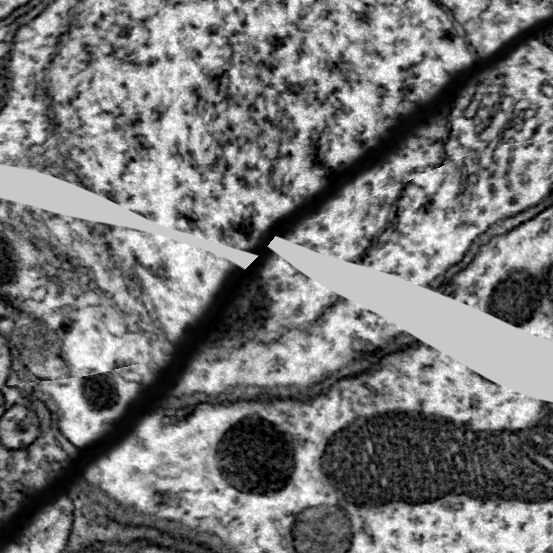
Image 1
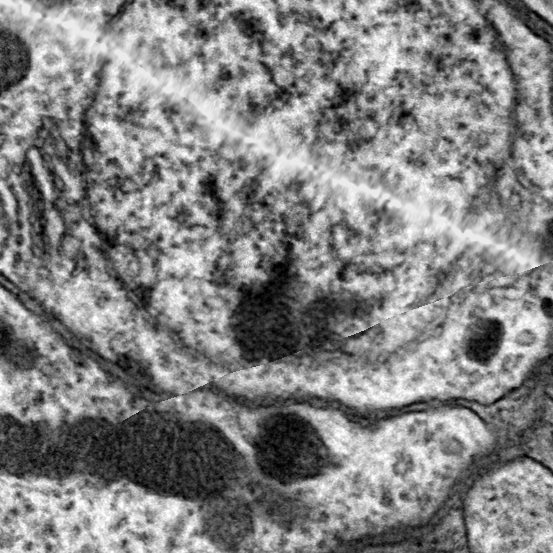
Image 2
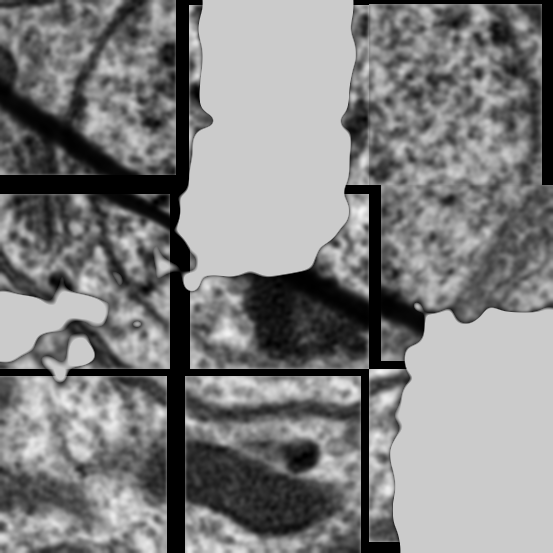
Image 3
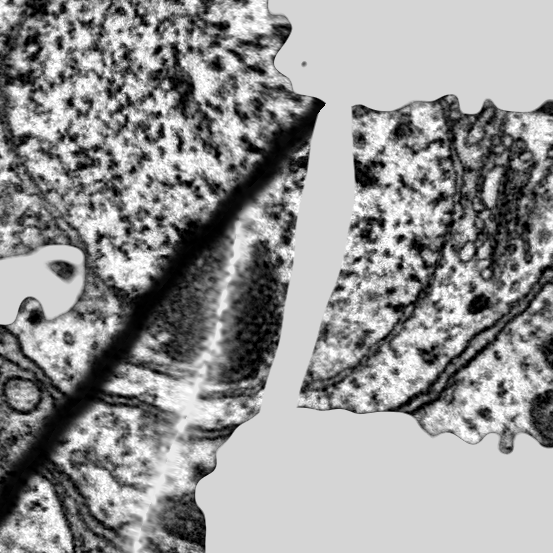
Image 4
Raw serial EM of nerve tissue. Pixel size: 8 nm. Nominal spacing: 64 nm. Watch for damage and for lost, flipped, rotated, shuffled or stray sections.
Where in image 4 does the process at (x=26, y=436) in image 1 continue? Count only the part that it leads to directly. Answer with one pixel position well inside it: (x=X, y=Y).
(x=20, y=396)

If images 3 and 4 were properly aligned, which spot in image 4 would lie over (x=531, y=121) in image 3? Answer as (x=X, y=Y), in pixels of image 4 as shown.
(x=11, y=92)

